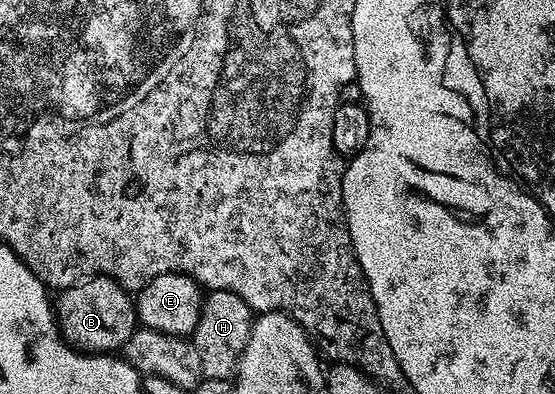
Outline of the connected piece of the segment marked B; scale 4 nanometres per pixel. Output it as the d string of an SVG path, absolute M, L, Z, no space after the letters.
M91 276L84 282L73 284L60 293L55 300L55 315L58 329L72 347L94 354L113 354L124 349L131 334L139 327L137 305L134 297L116 284L110 276Z

